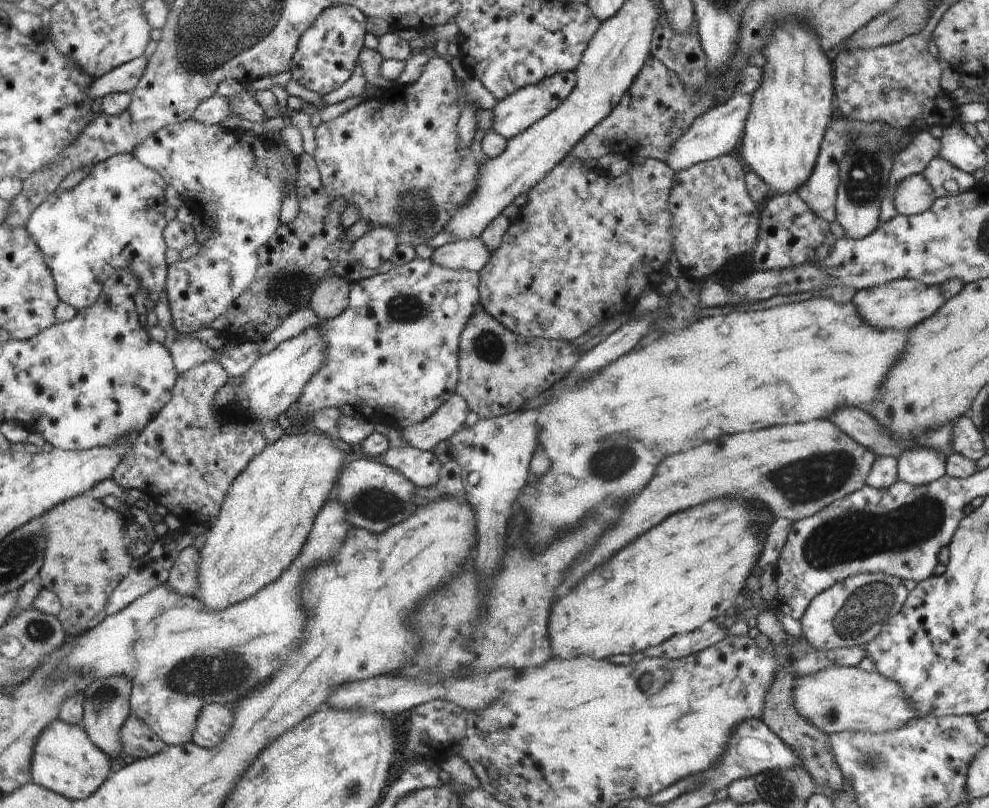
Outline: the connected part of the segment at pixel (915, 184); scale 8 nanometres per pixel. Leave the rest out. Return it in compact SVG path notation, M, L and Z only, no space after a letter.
M922 175L900 180L892 192L896 212L902 216L916 215L929 210L936 200L933 186Z

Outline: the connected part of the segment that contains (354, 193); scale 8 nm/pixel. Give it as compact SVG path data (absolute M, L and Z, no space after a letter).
M432 56L414 84L395 83L391 88L383 88L376 97L365 99L336 120L322 122L316 128L313 158L324 192L333 200L345 198L348 205L356 206L358 219L368 221L371 228L388 226L394 230L398 243L414 247L428 244L430 238L442 231L452 214L472 200L478 186L483 162L474 157L470 148L464 148L458 142L458 116L460 108L454 72L446 60Z

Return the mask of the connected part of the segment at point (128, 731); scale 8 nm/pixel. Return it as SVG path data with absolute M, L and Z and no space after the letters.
M131 715L122 726L121 739L123 752L135 759L147 758L161 753L167 746L144 720Z

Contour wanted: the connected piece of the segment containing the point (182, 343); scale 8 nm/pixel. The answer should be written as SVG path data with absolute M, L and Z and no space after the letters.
M177 334L174 344L170 346L169 354L178 374L216 358L216 351L208 348L205 342L201 342L194 334Z

